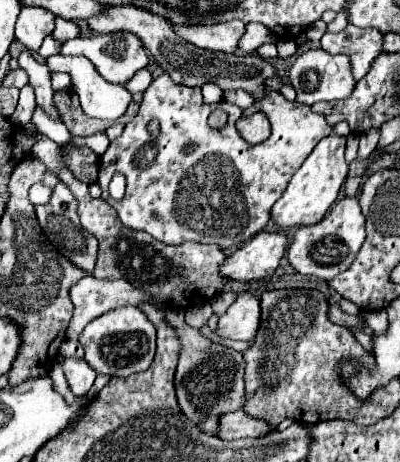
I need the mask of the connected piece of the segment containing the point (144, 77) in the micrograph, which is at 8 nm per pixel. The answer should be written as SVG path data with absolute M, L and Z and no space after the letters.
M141 69L141 71L137 71L137 73L133 75L133 79L127 83L127 89L129 89L131 93L141 93L141 91L145 91L145 89L151 85L151 81L153 81L153 77L151 77L149 69Z

